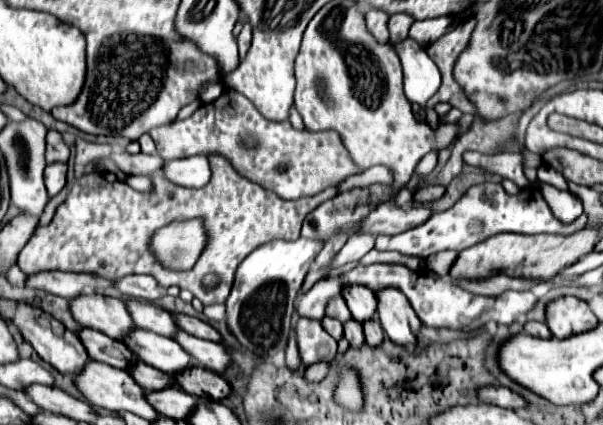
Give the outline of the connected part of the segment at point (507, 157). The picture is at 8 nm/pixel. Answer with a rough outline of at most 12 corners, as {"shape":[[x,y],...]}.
{"shape":[[467,151],[469,165],[489,167],[519,189],[529,181],[523,173],[523,153],[505,151],[485,155]]}

